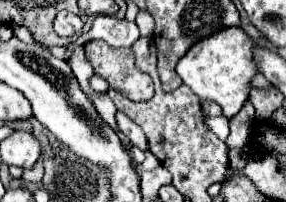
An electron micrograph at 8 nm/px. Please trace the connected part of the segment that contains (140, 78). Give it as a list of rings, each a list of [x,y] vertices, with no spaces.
[[[93,39],[86,43],[85,55],[91,62],[96,76],[102,76],[110,88],[126,94],[130,100],[150,100],[154,94],[154,84],[148,74],[142,74],[136,66],[132,48],[113,48],[102,40]]]

